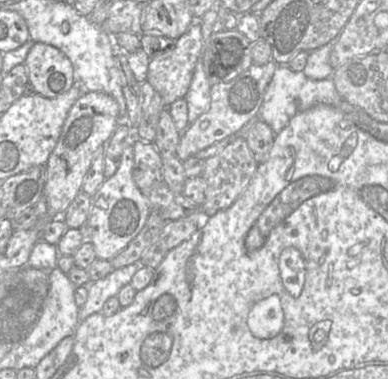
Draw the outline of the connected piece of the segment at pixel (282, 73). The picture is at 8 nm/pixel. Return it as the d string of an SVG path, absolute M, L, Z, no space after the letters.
M279 64L266 89L258 115L270 126L275 134L278 134L298 112L308 110L317 104L333 106L344 113L356 111L356 108L339 95L332 76L323 80L314 80L308 78L303 71L293 71L287 65Z

